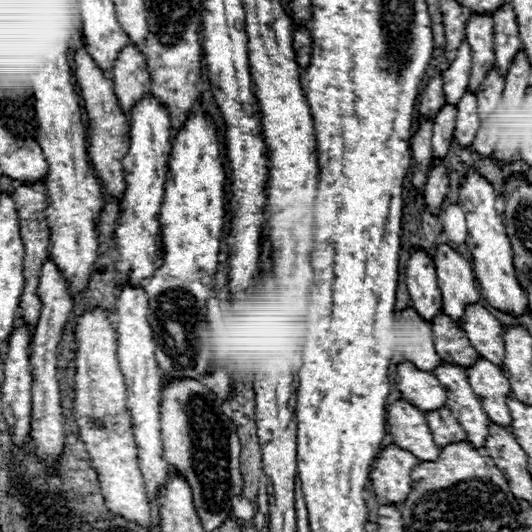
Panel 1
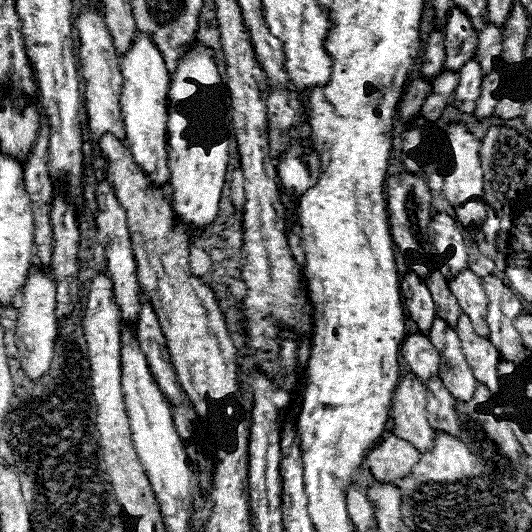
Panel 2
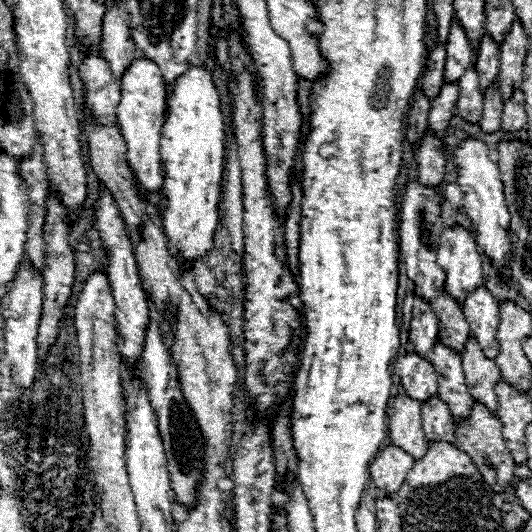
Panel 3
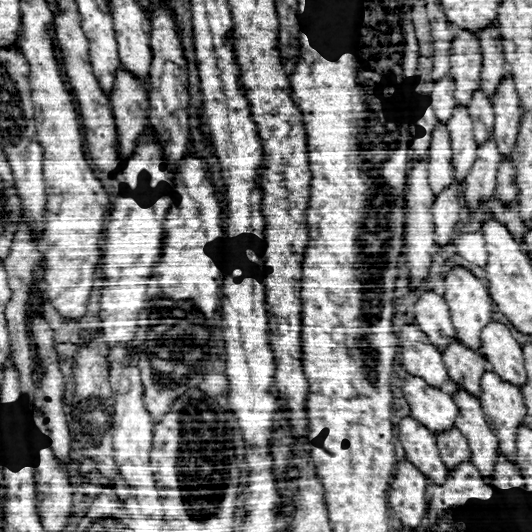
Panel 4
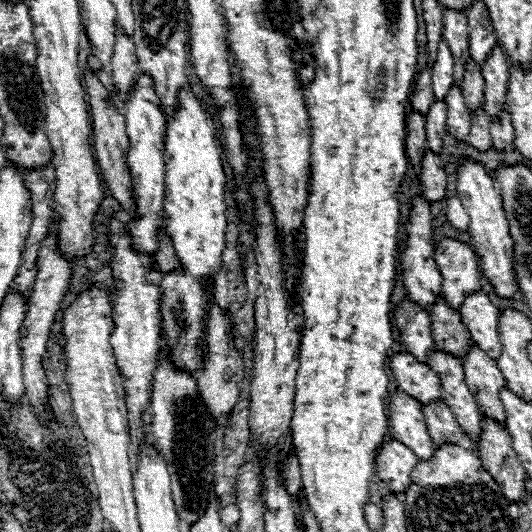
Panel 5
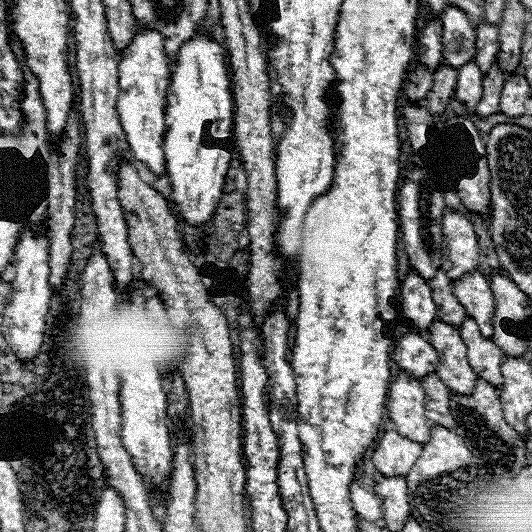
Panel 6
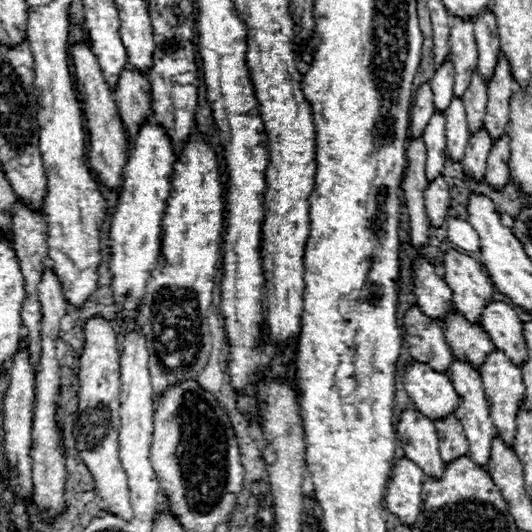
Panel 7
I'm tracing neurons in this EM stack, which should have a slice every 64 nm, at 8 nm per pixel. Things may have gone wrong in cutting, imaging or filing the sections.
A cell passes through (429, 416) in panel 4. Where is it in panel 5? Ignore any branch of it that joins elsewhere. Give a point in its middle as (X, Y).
(419, 380)

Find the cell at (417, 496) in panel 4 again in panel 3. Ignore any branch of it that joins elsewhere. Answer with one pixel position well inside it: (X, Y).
(390, 470)

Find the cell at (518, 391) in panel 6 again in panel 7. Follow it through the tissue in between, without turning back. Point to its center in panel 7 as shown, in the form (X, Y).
(531, 432)

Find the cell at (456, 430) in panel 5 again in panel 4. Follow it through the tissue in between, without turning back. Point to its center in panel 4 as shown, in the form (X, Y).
(452, 444)

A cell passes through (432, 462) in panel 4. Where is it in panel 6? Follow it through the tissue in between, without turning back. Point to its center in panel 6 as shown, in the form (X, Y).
(406, 397)

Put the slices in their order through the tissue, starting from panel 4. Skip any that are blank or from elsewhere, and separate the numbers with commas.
4, 7, 1, 5, 3, 2, 6

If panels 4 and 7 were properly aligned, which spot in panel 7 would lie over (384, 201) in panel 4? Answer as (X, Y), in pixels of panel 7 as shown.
(383, 191)

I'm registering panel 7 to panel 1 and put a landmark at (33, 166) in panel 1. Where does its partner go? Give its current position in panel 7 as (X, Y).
(29, 173)

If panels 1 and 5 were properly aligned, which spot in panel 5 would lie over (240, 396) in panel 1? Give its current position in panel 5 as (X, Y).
(236, 399)

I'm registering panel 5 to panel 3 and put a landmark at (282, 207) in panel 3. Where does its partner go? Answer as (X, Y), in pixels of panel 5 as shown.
(291, 208)

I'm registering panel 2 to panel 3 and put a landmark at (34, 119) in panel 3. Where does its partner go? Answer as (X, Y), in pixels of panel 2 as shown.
(39, 119)

